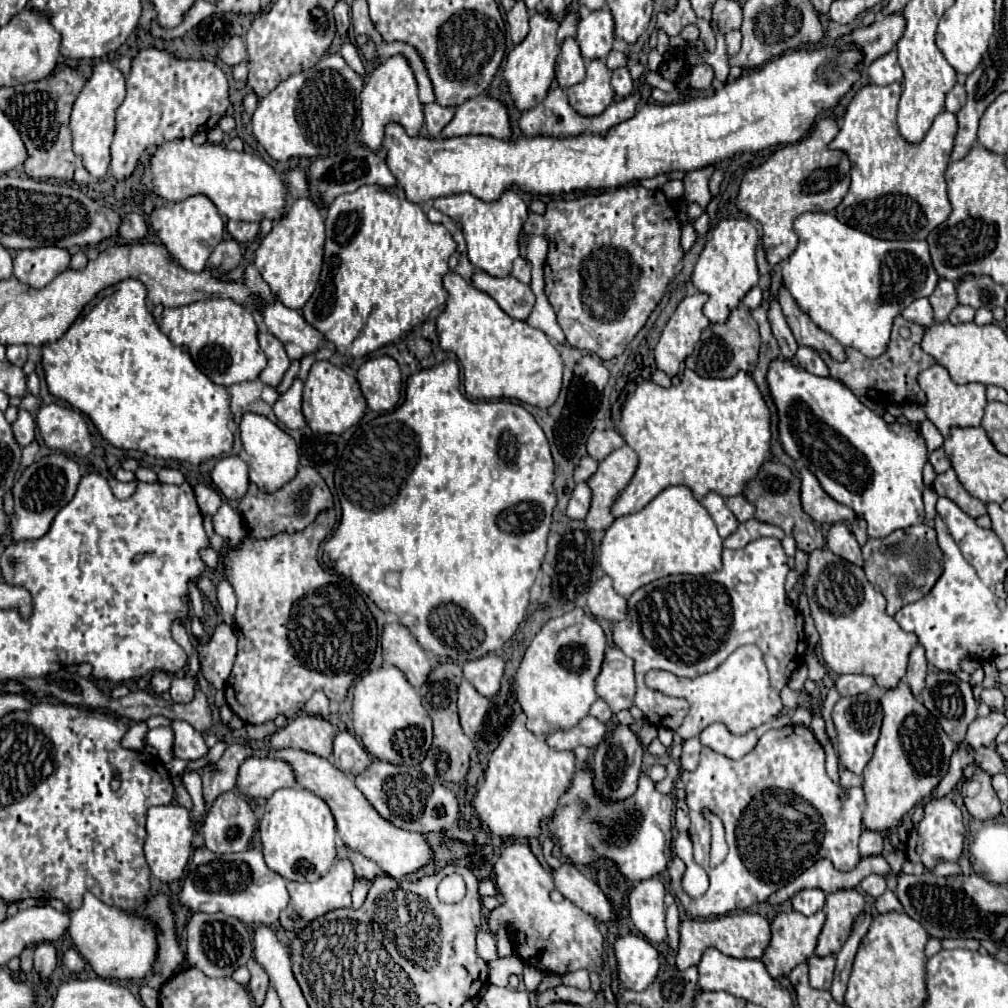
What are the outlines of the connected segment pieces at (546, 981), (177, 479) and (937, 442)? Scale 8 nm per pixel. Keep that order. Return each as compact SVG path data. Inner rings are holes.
M541 970L541 984L537 988L537 994L543 994L547 990L553 990L559 984L561 984L561 976L559 974L549 972L549 970Z
M163 468L163 470L159 472L159 480L161 480L161 482L167 482L167 484L183 484L183 482L185 482L185 476L183 476L183 472L179 472L179 470Z
M923 420L921 426L919 426L919 430L921 430L921 436L925 438L925 444L927 444L927 450L929 450L929 452L933 452L935 448L939 448L939 446L943 444L941 432L939 432L929 420Z

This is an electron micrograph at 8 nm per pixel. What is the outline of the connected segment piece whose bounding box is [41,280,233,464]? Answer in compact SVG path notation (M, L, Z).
M123 280L115 286L109 286L105 288L103 292L99 292L95 296L95 300L89 302L89 306L79 314L79 318L69 326L69 330L55 342L55 344L45 344L41 346L41 366L43 366L43 372L45 372L45 382L47 382L47 388L49 392L55 396L55 398L61 398L65 402L69 402L73 408L79 408L83 414L87 414L93 424L97 426L99 434L111 442L113 446L117 448L123 448L123 450L139 450L139 452L145 452L149 456L155 456L155 458L175 458L175 460L187 460L187 462L193 462L193 464L199 464L199 462L205 462L213 456L221 456L225 452L231 450L233 446L233 434L229 430L229 418L231 418L231 412L229 412L229 394L223 386L217 386L213 384L205 374L201 374L189 352L183 348L183 346L175 346L171 344L171 340L159 330L159 326L155 324L151 312L147 310L147 304L145 304L145 286L139 282L139 280Z

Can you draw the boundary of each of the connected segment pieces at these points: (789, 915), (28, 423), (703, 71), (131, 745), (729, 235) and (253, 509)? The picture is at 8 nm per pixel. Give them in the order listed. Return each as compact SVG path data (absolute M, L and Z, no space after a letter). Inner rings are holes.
M781 912L771 922L771 940L761 956L761 962L767 966L767 972L771 978L787 976L797 964L807 962L809 954L813 954L817 944L817 934L821 932L821 926L825 922L825 912L817 912L813 916L803 916L799 912Z
M19 410L19 416L13 422L13 434L19 446L27 446L29 442L35 440L35 420L27 410Z
M701 64L701 66L695 66L691 70L691 74L689 74L689 86L693 90L709 90L713 78L715 78L713 68L709 64Z
M133 724L125 732L125 736L121 738L121 746L127 748L127 750L143 750L145 734L147 734L147 726L145 724Z
M725 218L713 230L699 254L699 260L693 270L693 286L699 292L709 294L709 300L703 308L703 314L709 318L711 324L725 322L729 312L741 302L741 298L757 284L759 272L755 262L755 246L759 234L757 228L745 218Z
M301 466L297 470L297 476L289 480L283 488L277 492L263 492L257 488L257 484L249 484L247 494L239 500L239 512L245 518L247 530L253 538L269 538L277 532L297 532L309 526L315 516L321 510L333 508L333 496L325 484L325 480L319 476L319 472L311 466Z

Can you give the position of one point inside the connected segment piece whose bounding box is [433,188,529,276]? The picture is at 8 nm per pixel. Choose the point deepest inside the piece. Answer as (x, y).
(491, 229)

